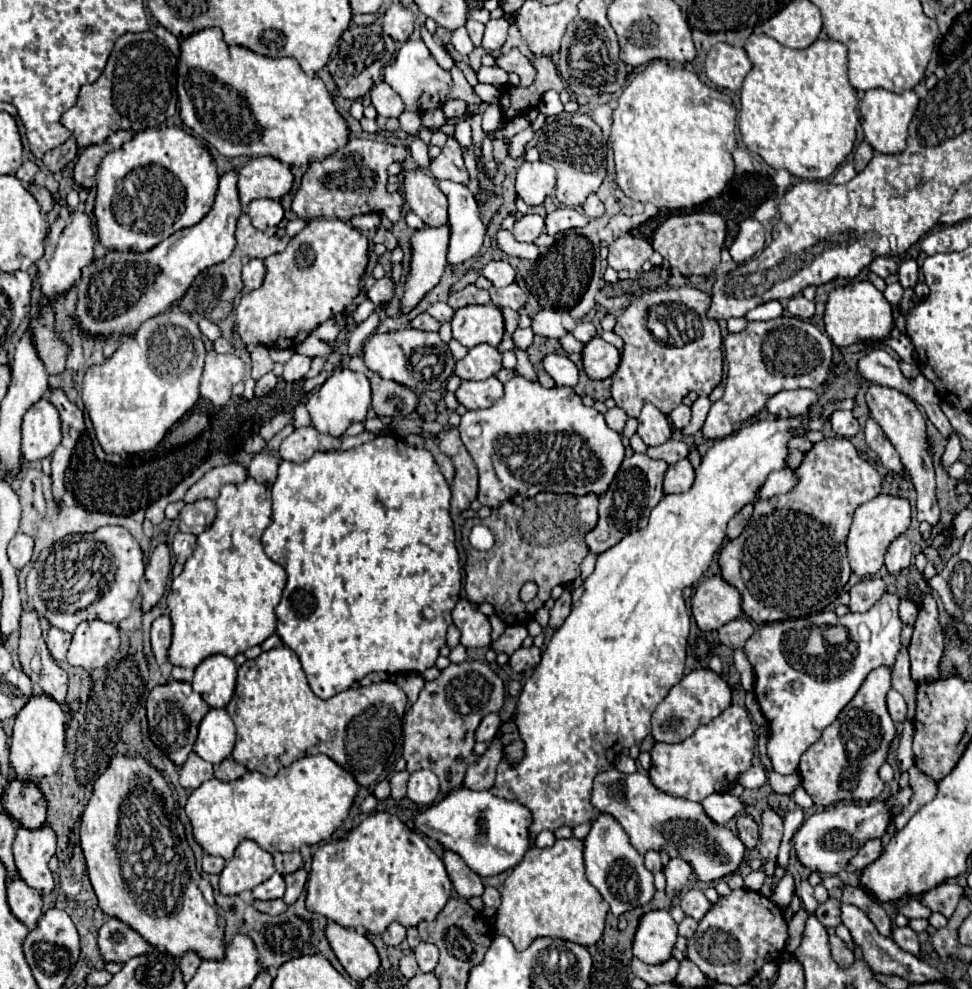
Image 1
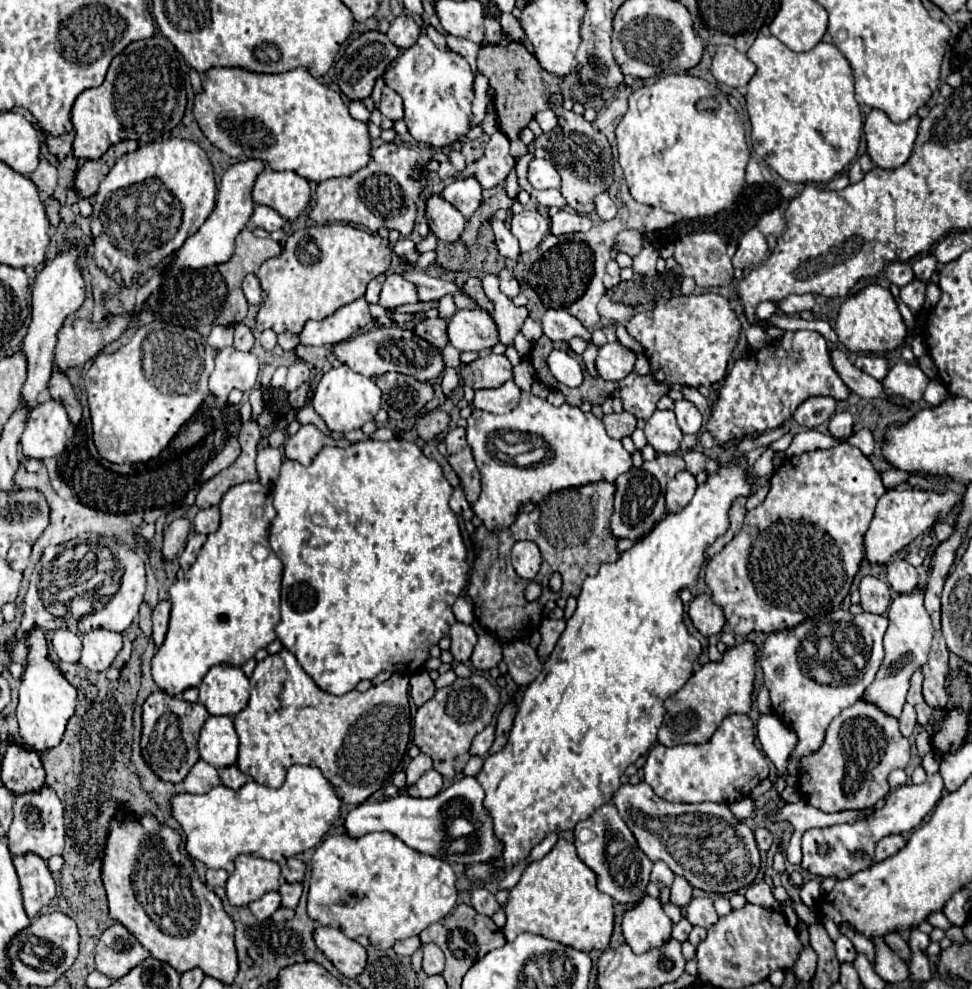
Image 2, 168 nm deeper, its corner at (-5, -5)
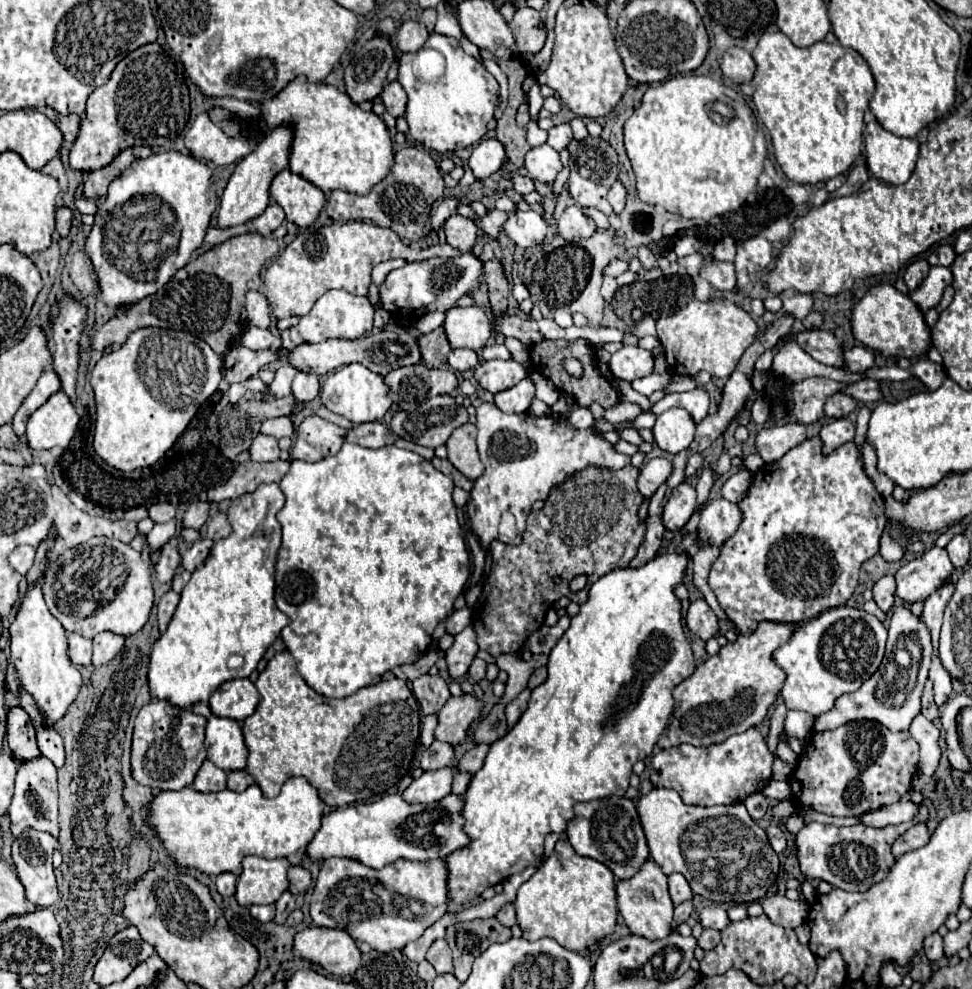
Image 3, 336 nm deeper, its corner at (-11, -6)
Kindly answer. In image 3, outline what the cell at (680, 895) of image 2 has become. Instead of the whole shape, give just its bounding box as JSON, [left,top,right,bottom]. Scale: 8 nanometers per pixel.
[671,901,693,931]

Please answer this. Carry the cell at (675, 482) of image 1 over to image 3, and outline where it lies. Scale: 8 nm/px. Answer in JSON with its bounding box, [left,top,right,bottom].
[661,483,695,531]

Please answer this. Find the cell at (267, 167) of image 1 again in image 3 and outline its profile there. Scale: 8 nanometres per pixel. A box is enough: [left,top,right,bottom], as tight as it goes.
[271,169,325,227]

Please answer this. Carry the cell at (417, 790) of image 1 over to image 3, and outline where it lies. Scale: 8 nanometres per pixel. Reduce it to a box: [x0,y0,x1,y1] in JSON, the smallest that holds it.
[401,769,453,803]

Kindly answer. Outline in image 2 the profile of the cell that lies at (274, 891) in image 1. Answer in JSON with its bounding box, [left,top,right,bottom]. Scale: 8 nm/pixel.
[249,892,281,920]

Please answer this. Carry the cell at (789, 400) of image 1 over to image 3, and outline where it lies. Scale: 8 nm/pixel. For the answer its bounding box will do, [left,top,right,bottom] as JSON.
[825,393,859,417]

